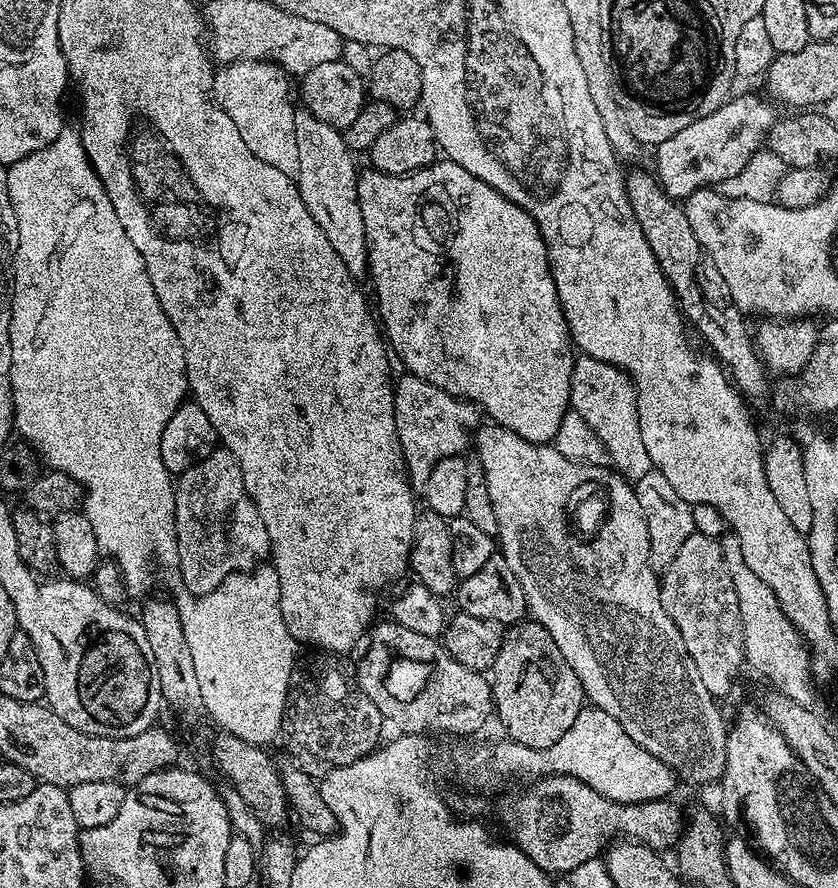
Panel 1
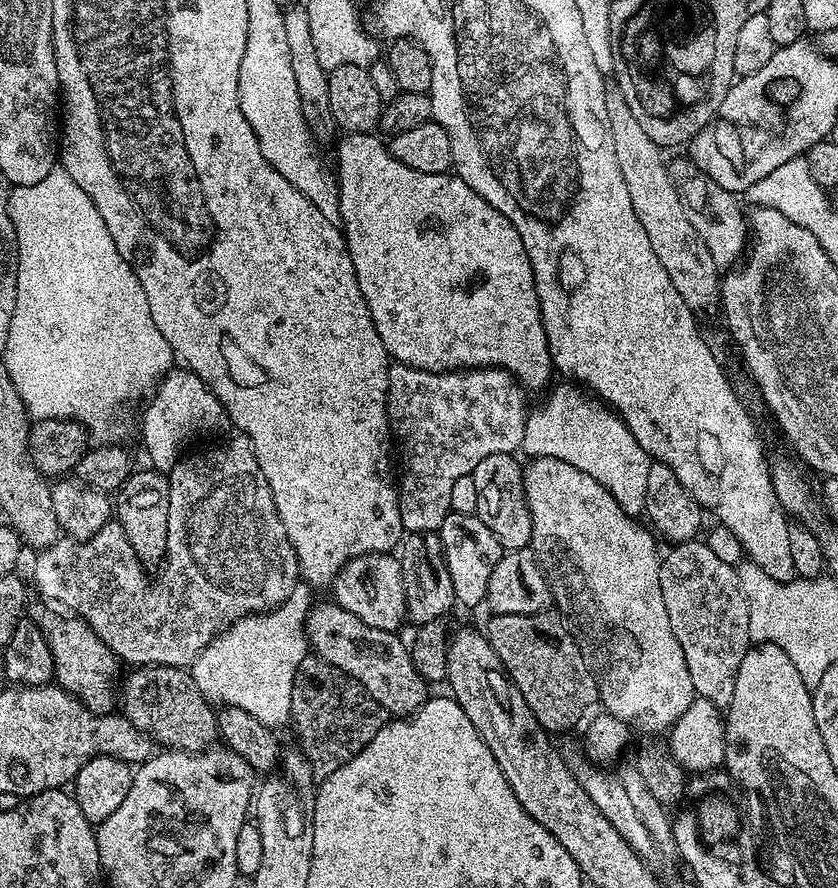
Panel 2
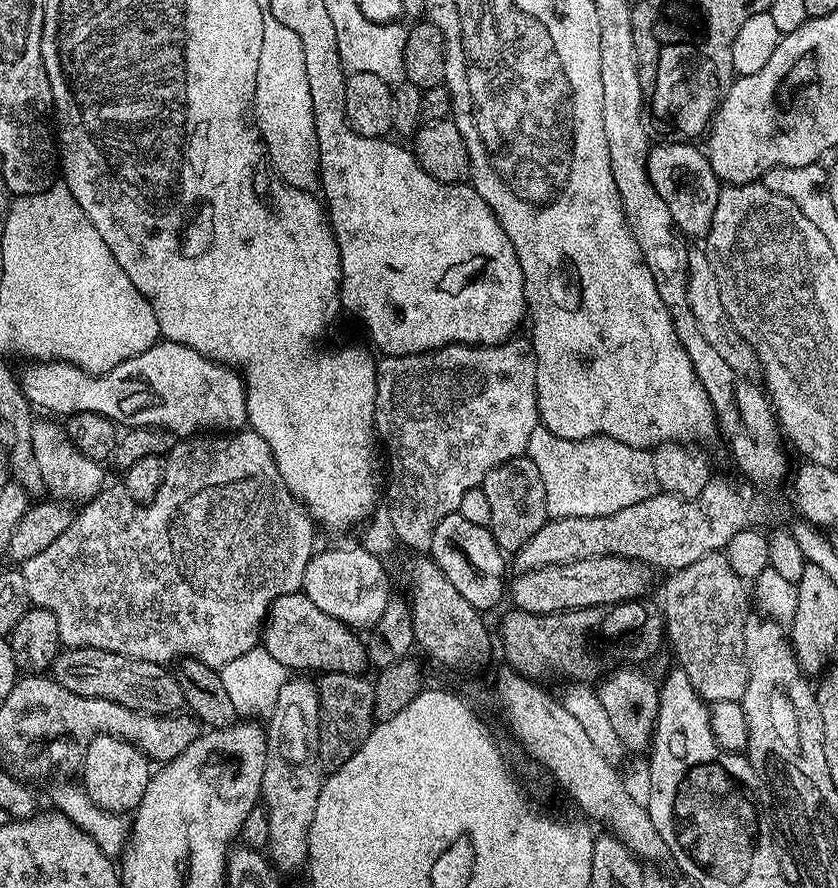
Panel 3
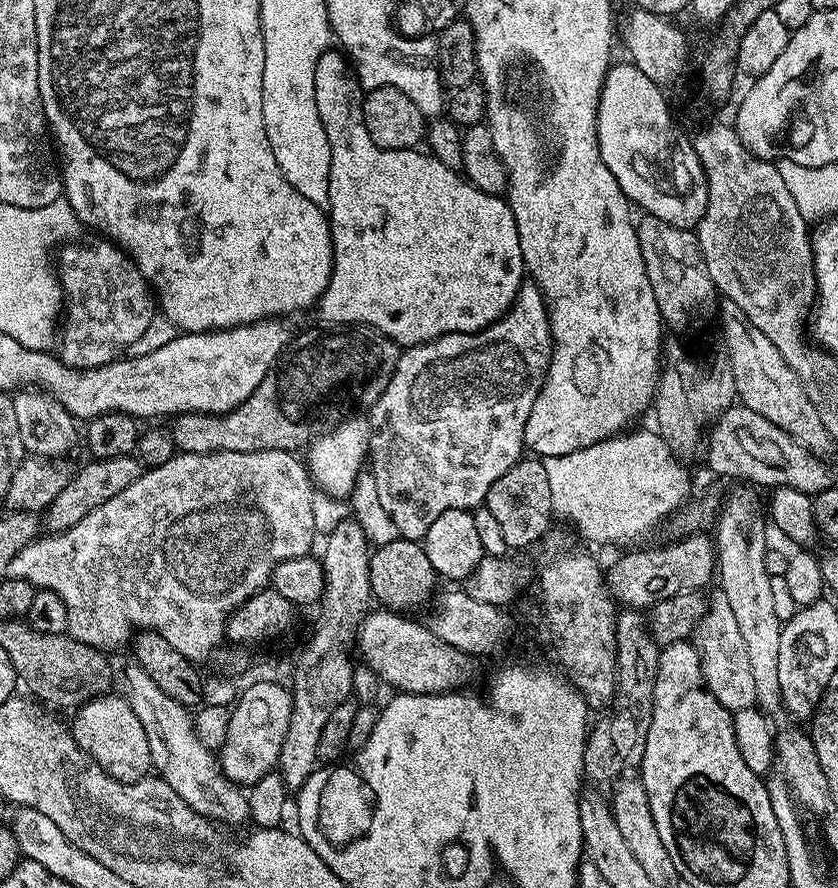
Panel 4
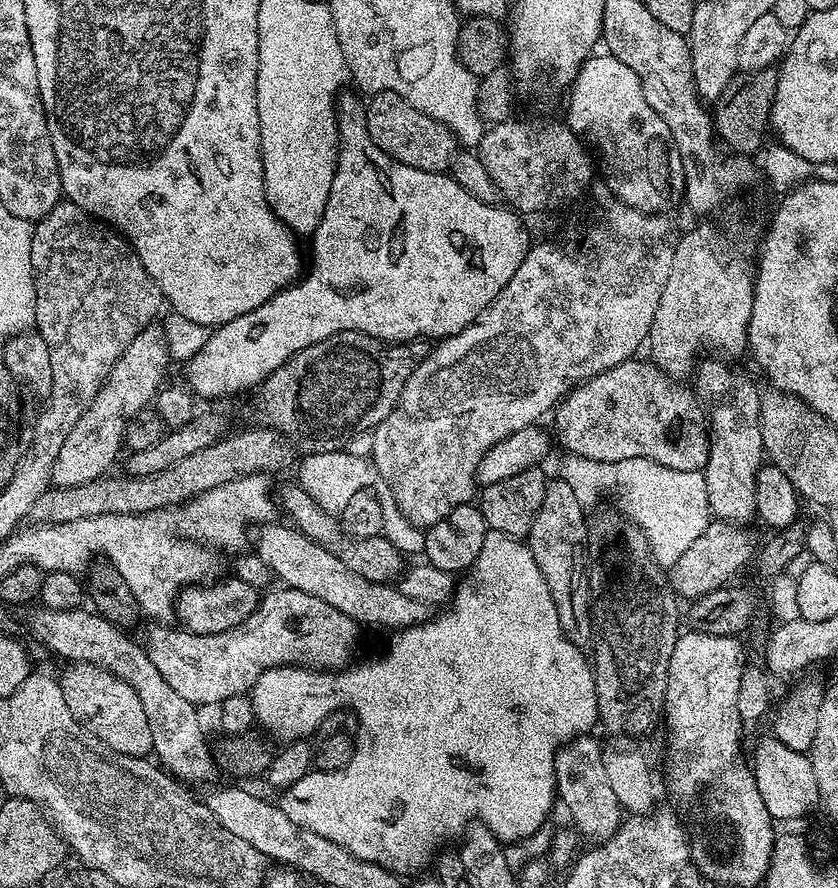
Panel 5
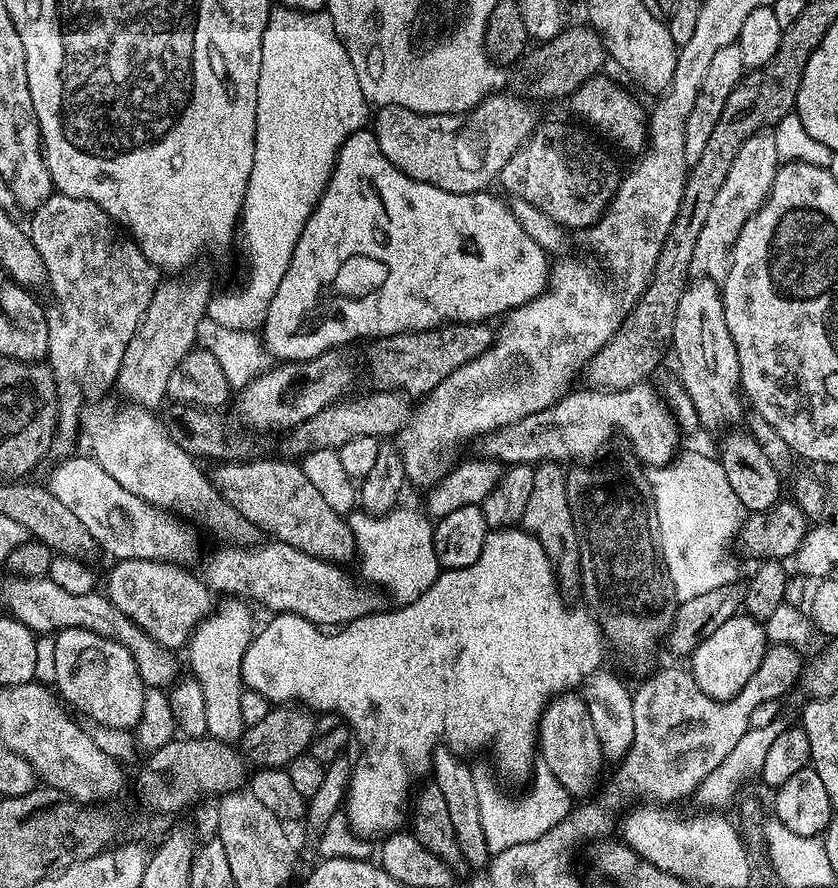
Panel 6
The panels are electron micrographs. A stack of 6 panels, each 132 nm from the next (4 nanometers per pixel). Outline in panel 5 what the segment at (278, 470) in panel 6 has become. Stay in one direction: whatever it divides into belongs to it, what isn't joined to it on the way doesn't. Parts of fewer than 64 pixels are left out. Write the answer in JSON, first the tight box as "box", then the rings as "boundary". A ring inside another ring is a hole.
{"box":[278,483,405,584],"boundary":[[[299,483],[284,484],[281,488],[279,485],[278,508],[288,515],[286,520],[291,527],[314,543],[321,544],[325,550],[340,558],[350,570],[354,570],[354,573],[362,575],[370,582],[386,584],[395,581],[401,575],[405,567],[405,557],[384,535],[361,540],[346,536],[343,528],[340,527],[339,519],[333,513],[322,510],[322,506],[318,506],[318,502],[314,502],[314,498],[310,498],[310,494],[306,494],[306,490],[301,488]]]}

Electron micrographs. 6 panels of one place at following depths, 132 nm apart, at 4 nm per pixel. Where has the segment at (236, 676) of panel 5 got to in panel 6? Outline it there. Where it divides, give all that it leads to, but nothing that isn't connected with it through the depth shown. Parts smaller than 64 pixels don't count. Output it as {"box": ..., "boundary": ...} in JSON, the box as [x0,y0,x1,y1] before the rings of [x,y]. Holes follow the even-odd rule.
{"box":[4,576,177,689],"boundary":[[[12,576],[4,584],[4,600],[8,603],[7,611],[15,619],[21,620],[31,632],[55,634],[64,628],[85,628],[126,646],[126,650],[130,650],[130,654],[136,660],[142,682],[149,689],[163,689],[177,679],[176,660],[172,657],[175,655],[154,638],[147,636],[129,616],[122,614],[122,610],[118,610],[108,601],[107,595],[99,591],[90,594],[70,594],[47,576]]]}

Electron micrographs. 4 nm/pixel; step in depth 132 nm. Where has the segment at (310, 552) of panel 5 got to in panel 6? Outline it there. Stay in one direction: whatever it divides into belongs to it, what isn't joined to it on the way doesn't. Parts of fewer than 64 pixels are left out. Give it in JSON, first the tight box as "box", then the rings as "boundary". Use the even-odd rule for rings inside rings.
{"box":[77,398,260,546],"boundary":[[[104,398],[98,402],[87,403],[83,411],[80,412],[80,430],[77,433],[77,453],[83,456],[89,456],[95,459],[104,471],[107,474],[110,474],[114,480],[118,481],[121,486],[123,486],[127,491],[131,492],[132,494],[138,496],[138,498],[142,498],[142,500],[152,503],[154,506],[158,506],[162,509],[167,509],[174,511],[177,515],[190,518],[188,516],[196,516],[200,521],[206,522],[207,526],[216,534],[218,534],[222,539],[222,541],[230,543],[234,546],[252,546],[255,545],[260,538],[260,531],[258,528],[253,526],[252,523],[246,518],[242,518],[240,514],[224,498],[222,498],[220,492],[216,488],[216,485],[212,483],[211,477],[200,470],[199,464],[195,457],[186,454],[184,450],[176,442],[174,442],[170,437],[166,434],[166,430],[164,428],[163,421],[151,410],[147,408],[141,407],[139,404],[133,404],[131,402],[124,402],[122,403],[119,399],[112,399],[112,398]]]}

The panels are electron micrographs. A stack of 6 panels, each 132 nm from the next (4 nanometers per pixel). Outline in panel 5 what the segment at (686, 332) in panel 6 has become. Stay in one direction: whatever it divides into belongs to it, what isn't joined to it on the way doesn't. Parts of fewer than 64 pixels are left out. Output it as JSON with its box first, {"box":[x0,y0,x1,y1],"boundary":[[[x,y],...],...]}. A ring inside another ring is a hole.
{"box":[694,358,765,526],"boundary":[[[704,358],[694,369],[696,384],[694,391],[704,405],[708,422],[708,461],[702,469],[706,482],[706,498],[709,513],[715,519],[727,520],[730,524],[741,526],[751,525],[751,520],[757,519],[754,506],[754,482],[760,465],[765,463],[764,443],[762,442],[762,426],[760,425],[761,389],[752,385],[752,380],[744,372],[731,368],[729,361],[724,358]]]}

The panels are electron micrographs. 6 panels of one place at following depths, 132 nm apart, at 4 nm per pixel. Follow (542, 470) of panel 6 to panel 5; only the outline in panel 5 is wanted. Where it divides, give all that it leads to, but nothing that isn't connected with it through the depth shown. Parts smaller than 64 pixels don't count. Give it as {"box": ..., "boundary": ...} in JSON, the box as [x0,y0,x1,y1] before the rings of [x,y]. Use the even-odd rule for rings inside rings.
{"box":[526,478,592,650],"boundary":[[[563,478],[549,479],[546,486],[546,498],[542,498],[542,506],[538,506],[538,514],[534,518],[534,526],[530,526],[526,537],[528,549],[534,554],[534,562],[538,562],[538,570],[542,570],[542,578],[546,578],[546,586],[550,590],[550,598],[554,598],[554,606],[558,610],[558,622],[581,650],[587,649],[592,642],[592,615],[588,613],[588,521],[585,505],[578,502],[574,490]]]}

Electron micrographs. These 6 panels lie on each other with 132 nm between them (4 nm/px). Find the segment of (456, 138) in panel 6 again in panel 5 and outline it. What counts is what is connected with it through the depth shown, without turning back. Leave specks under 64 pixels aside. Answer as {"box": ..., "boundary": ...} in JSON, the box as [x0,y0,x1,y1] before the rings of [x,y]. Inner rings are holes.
{"box":[364,92,458,173],"boundary":[[[377,92],[369,100],[372,101],[367,101],[364,117],[370,138],[390,158],[427,172],[447,173],[451,169],[457,158],[458,141],[447,126],[422,114],[422,110],[393,92]]]}

